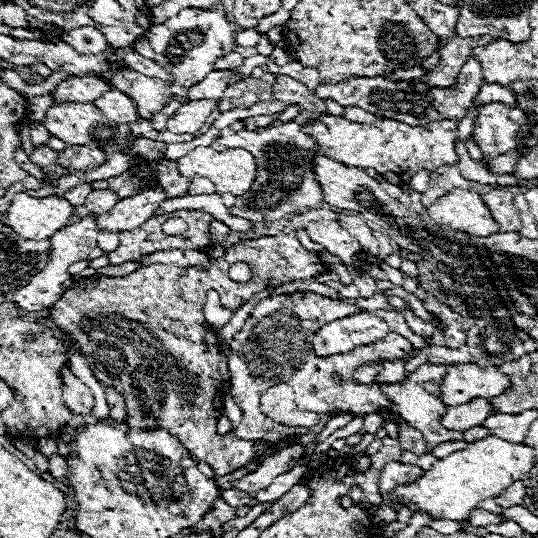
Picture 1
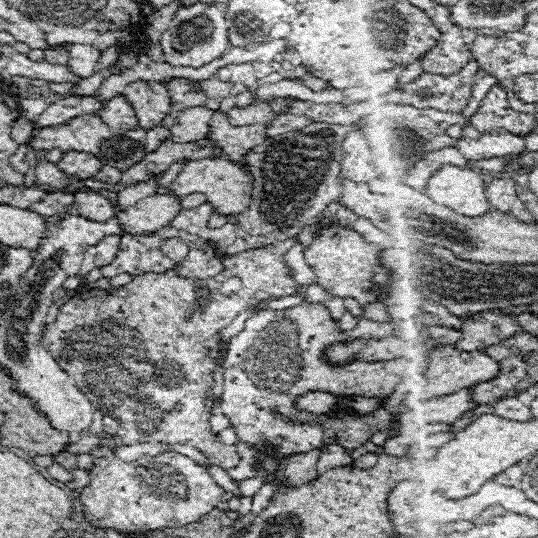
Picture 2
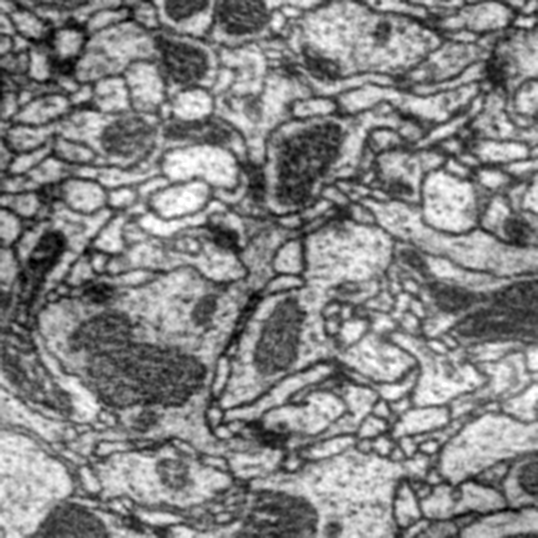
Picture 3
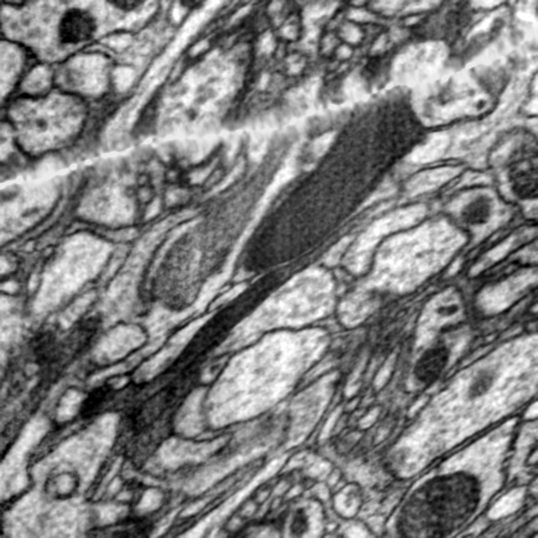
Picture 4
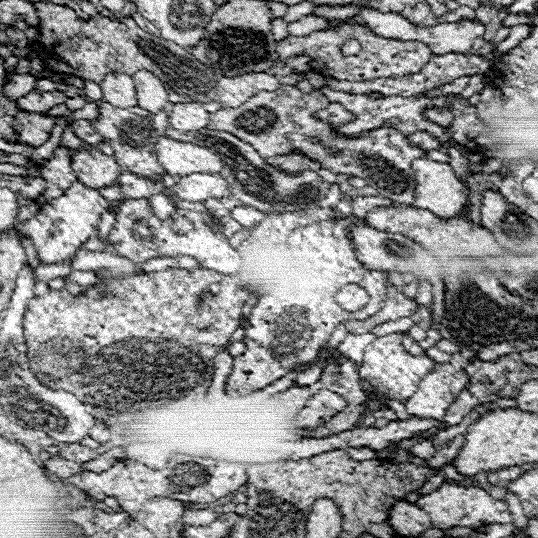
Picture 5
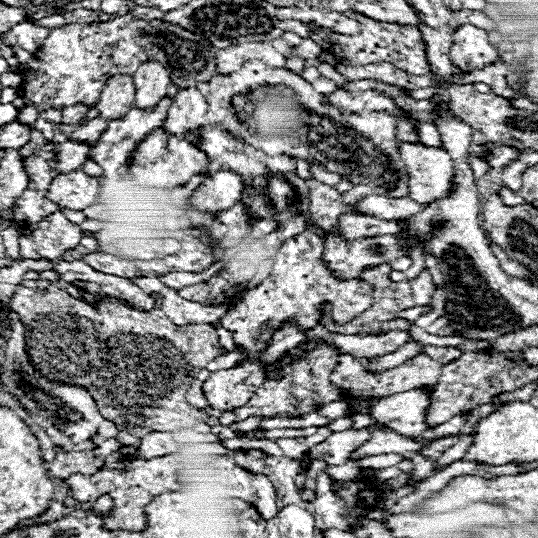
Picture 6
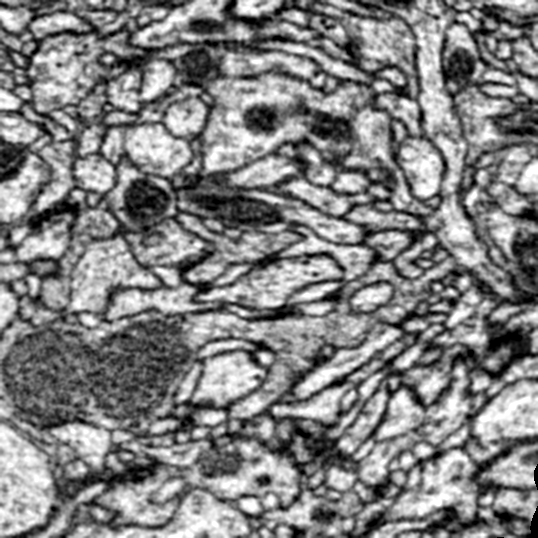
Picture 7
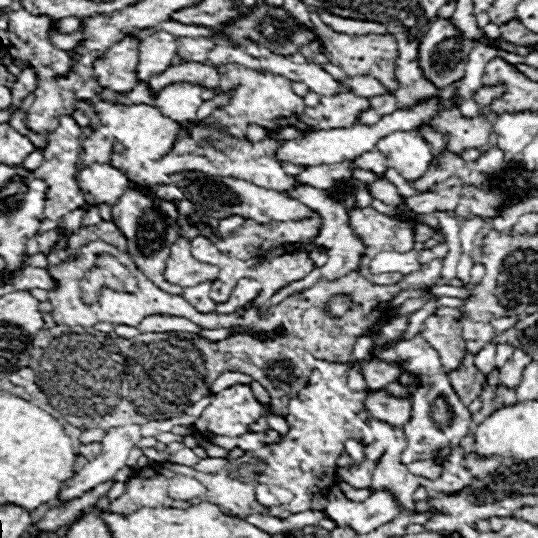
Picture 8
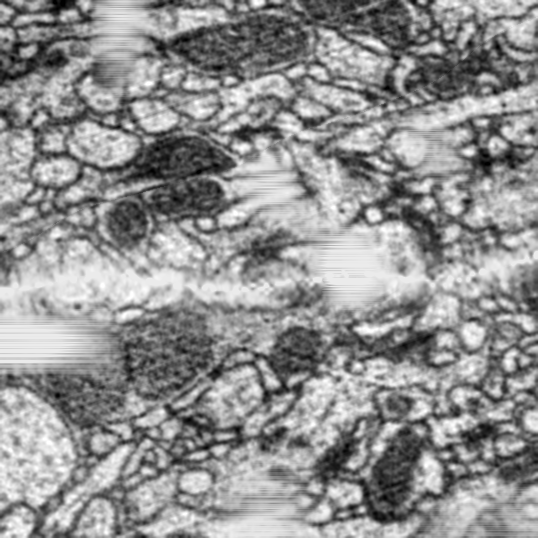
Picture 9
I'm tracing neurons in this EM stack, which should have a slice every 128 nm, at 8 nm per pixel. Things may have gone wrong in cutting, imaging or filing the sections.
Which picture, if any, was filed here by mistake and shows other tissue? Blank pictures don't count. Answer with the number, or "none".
4

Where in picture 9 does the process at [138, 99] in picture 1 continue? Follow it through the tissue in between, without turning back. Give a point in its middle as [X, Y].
[144, 76]

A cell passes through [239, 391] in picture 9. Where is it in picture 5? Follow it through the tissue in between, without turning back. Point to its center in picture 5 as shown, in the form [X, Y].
[290, 325]

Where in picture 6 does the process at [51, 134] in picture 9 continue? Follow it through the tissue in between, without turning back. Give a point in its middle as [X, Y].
[69, 158]

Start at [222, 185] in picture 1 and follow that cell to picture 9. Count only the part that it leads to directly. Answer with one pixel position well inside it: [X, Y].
[95, 144]

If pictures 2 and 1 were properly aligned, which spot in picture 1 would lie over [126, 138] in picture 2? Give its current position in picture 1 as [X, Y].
[125, 127]

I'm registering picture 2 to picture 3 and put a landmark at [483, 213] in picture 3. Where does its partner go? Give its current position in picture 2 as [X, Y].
[487, 196]

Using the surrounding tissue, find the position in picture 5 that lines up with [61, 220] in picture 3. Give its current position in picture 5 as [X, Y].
[72, 198]

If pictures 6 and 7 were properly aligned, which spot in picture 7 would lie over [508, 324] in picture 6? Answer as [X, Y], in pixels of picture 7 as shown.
[518, 307]

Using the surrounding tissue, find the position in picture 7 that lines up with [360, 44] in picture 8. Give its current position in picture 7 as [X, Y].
[382, 38]

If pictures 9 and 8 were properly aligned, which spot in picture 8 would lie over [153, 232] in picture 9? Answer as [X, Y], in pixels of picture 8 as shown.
[170, 256]

